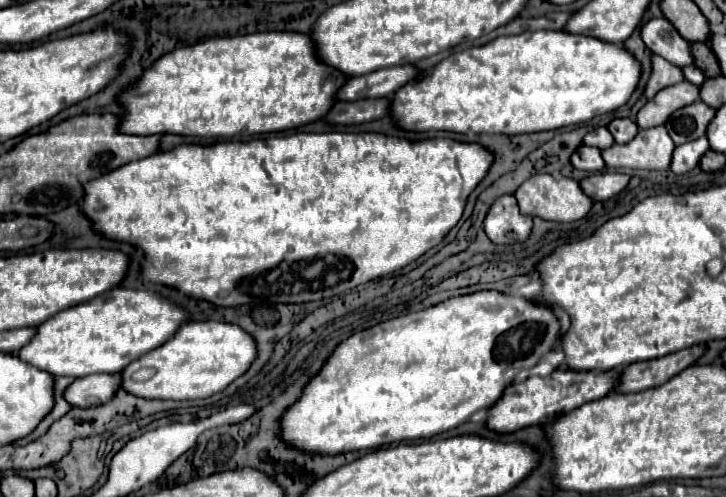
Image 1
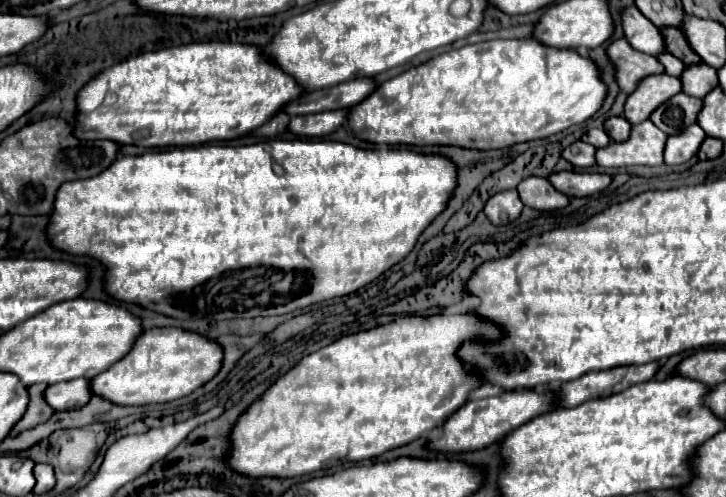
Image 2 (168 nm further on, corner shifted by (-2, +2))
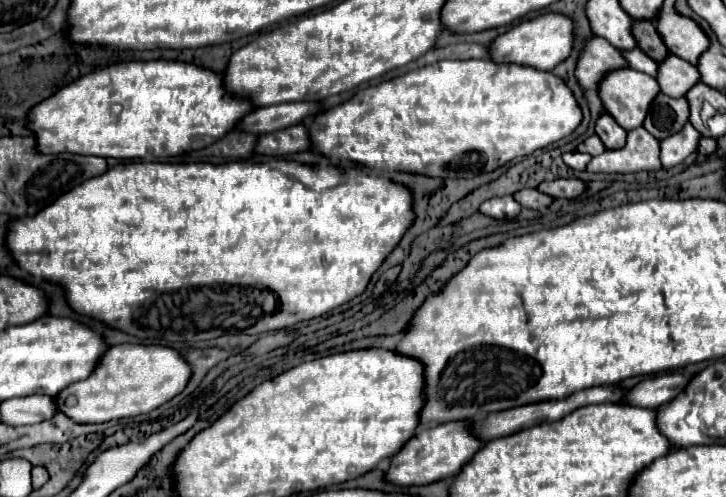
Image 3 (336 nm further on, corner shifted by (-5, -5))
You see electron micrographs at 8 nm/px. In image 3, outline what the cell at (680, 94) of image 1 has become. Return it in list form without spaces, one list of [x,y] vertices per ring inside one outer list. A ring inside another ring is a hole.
[[[625,68],[605,76],[599,94],[615,122],[625,130],[633,130],[643,124],[651,102],[659,94],[659,84],[653,76]]]

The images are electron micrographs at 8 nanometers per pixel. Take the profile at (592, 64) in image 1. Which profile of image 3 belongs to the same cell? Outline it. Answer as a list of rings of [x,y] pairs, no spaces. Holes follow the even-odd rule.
[[[443,60],[359,90],[351,100],[315,116],[309,124],[309,134],[315,148],[329,158],[337,156],[369,168],[403,170],[435,178],[469,178],[569,136],[581,120],[583,114],[571,88],[553,72],[513,62]]]

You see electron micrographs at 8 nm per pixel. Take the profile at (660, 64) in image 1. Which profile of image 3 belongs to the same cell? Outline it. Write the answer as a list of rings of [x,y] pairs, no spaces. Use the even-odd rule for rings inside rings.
[[[593,38],[587,42],[583,56],[577,62],[577,78],[579,84],[587,90],[599,90],[601,78],[613,70],[629,68],[627,60],[623,60],[623,54],[615,50],[607,40]]]

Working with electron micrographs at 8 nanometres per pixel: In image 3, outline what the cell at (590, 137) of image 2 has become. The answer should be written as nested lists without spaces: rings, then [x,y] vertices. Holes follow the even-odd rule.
[[[589,136],[589,138],[587,138],[585,142],[581,142],[577,148],[579,148],[581,152],[591,154],[591,156],[599,156],[599,154],[603,154],[603,150],[605,150],[605,146],[603,146],[603,142],[601,142],[599,136]]]

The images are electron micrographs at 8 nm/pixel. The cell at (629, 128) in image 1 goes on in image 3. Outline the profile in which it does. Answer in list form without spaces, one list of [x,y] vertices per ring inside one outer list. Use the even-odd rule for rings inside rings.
[[[603,114],[597,120],[595,132],[607,148],[623,148],[625,140],[627,140],[627,132],[623,128],[619,128],[619,124],[615,124],[615,120],[609,114]]]

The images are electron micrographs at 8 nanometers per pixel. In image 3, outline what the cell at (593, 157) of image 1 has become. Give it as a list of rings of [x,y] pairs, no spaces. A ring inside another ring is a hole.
[[[567,152],[567,154],[563,154],[563,162],[573,170],[585,170],[589,160],[591,160],[591,156],[587,156],[583,152]]]

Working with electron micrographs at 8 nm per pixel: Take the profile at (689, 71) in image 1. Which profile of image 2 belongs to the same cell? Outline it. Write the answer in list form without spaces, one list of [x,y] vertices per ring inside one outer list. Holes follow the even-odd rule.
[[[660,53],[656,59],[662,63],[666,75],[674,75],[674,77],[678,77],[678,75],[680,75],[680,69],[684,69],[684,63],[678,61],[676,57],[672,57],[670,53]]]

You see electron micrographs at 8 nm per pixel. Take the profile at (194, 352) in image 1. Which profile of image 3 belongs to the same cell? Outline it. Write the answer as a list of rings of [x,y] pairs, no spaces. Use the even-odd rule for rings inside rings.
[[[117,344],[107,350],[95,372],[59,394],[59,410],[81,424],[147,414],[181,394],[191,380],[191,366],[179,350],[161,344]]]

